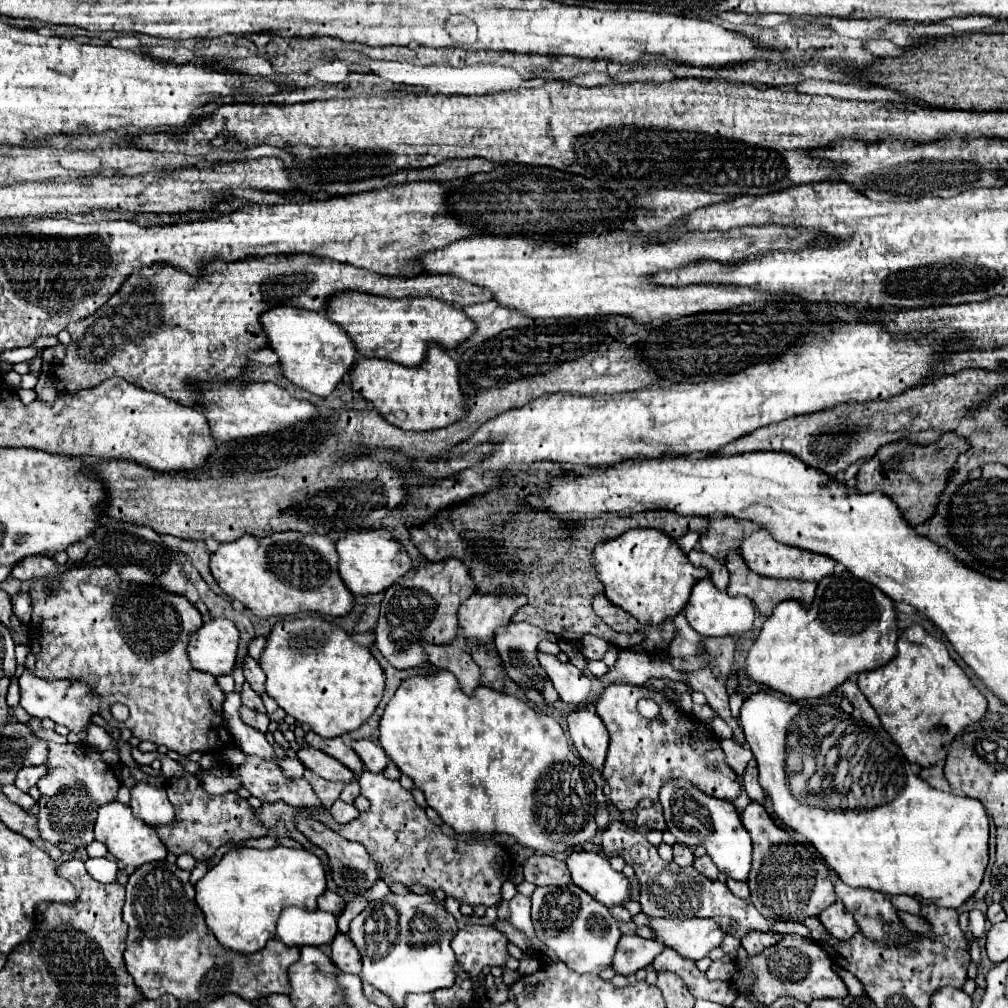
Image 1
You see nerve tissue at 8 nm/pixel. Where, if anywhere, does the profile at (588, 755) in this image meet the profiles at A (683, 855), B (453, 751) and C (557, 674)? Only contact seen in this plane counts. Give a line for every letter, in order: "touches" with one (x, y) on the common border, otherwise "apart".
A: apart
B: touches (578, 754)
C: touches (580, 706)

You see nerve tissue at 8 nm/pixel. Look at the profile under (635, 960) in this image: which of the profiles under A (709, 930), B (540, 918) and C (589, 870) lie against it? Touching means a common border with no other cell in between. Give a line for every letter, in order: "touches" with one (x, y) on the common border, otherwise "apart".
A: touches (659, 942)
B: touches (615, 950)
C: apart

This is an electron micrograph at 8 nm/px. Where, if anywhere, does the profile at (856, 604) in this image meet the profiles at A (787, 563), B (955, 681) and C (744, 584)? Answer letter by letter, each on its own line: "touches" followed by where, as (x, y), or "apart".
A: touches (826, 575)
B: touches (886, 662)
C: touches (794, 599)

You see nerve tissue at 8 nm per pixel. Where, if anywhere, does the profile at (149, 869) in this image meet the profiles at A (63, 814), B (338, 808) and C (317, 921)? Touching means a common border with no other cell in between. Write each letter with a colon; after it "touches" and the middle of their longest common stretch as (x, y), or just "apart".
A: apart
B: apart
C: touches (285, 943)

